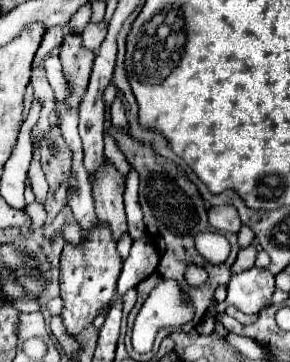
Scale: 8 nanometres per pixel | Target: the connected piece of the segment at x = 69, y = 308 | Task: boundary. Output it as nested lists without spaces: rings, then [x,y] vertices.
[[[97,222],[87,234],[81,238],[79,244],[67,242],[61,254],[61,298],[65,302],[63,308],[63,324],[67,334],[77,336],[81,334],[87,326],[93,324],[95,316],[113,302],[115,298],[115,288],[117,288],[117,278],[121,272],[121,256],[117,252],[117,242],[109,234],[109,226],[101,226]]]

